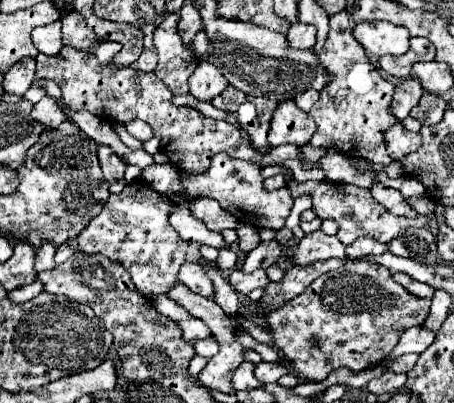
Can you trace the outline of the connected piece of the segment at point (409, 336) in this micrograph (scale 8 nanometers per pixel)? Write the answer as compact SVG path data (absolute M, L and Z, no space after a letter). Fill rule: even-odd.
M416 326L404 330L402 334L402 340L398 342L396 350L392 350L390 358L386 362L390 362L394 356L402 356L402 354L408 354L408 352L424 352L430 344L434 342L434 334L416 334Z

